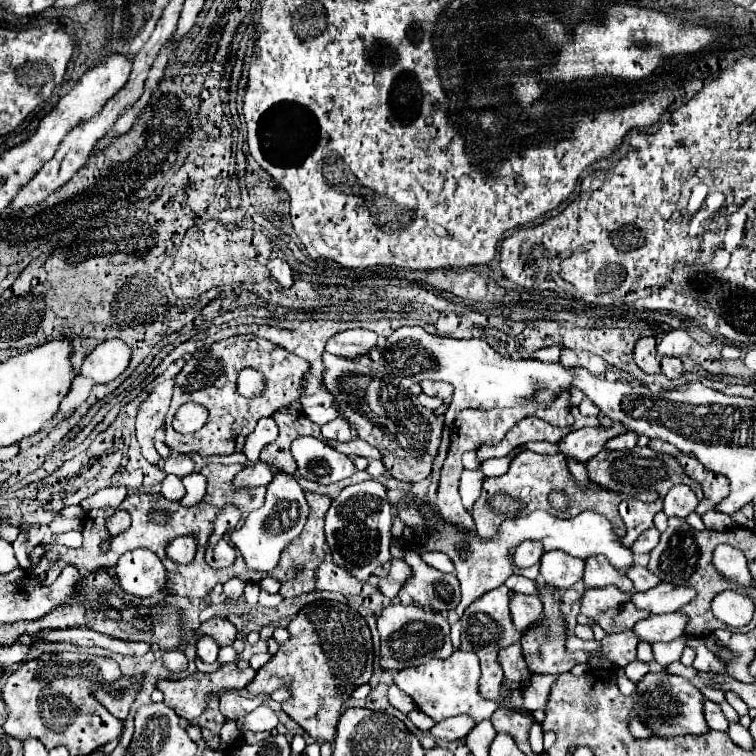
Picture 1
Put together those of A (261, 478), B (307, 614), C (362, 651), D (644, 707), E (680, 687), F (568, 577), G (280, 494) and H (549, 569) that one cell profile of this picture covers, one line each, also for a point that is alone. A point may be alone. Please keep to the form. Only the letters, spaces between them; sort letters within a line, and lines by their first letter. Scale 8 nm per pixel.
A
B C
D E
F H
G

